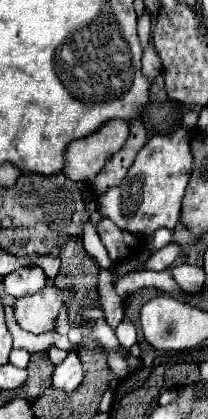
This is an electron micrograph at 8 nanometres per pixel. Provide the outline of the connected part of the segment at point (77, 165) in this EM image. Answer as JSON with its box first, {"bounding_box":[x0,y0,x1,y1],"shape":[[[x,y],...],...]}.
{"bounding_box":[62,120,128,182],"shape":[[[110,120],[92,136],[74,140],[66,150],[66,166],[62,172],[70,180],[90,182],[104,168],[106,160],[124,146],[128,134],[124,120]]]}

